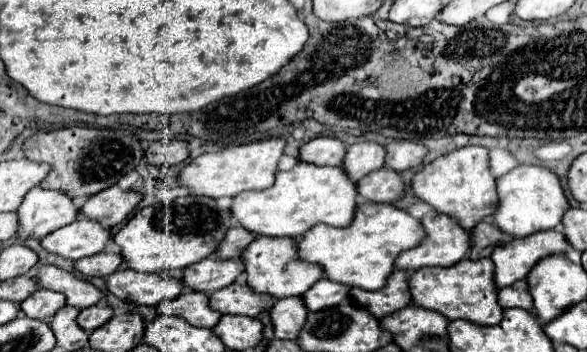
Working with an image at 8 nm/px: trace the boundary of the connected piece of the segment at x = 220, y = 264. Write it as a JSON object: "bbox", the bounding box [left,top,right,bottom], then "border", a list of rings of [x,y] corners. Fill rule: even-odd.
{"bbox":[183,257,245,295],"border":[[[207,257],[205,261],[193,263],[183,271],[183,283],[193,291],[203,291],[207,295],[223,289],[239,279],[245,273],[241,257],[235,259],[217,259]]]}

